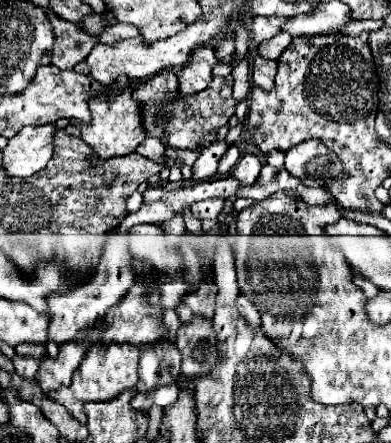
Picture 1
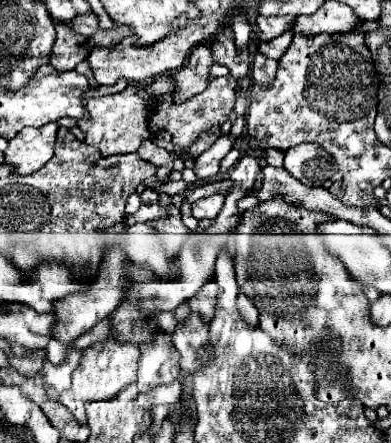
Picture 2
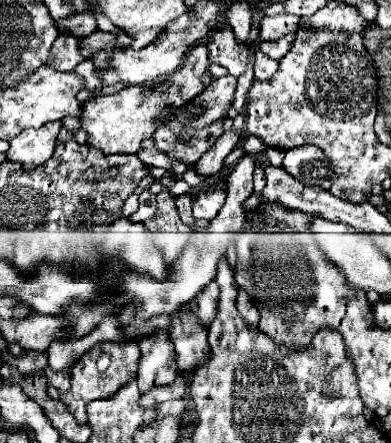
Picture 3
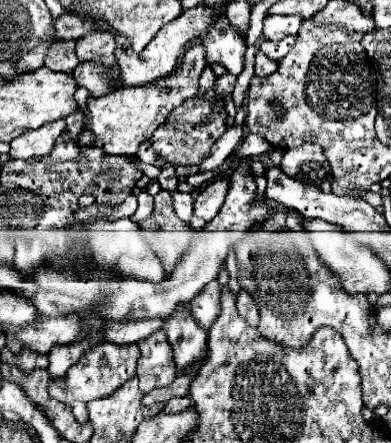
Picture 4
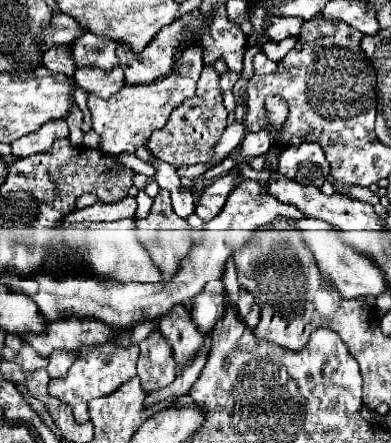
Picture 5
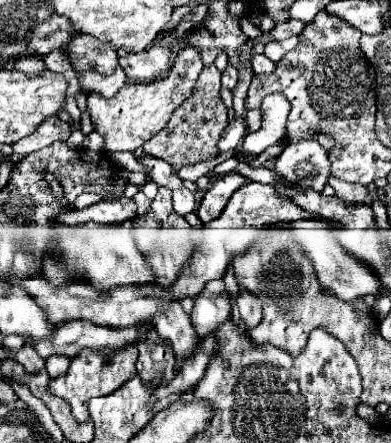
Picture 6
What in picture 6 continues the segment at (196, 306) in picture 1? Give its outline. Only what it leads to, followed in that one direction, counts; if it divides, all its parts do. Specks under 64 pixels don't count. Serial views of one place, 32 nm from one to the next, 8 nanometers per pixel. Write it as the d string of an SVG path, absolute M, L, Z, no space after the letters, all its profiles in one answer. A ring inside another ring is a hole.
M212 280L196 296L192 310L192 324L196 334L206 336L222 326L232 316L232 296L228 294L224 280Z

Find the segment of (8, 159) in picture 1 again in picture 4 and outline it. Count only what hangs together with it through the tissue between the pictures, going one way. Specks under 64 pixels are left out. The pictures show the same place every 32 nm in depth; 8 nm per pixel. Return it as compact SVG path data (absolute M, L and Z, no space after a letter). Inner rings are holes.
M54 120L44 124L44 128L24 132L24 136L18 136L16 140L10 142L10 156L12 158L36 158L36 156L48 156L52 150L56 138L66 132L66 122L64 120Z

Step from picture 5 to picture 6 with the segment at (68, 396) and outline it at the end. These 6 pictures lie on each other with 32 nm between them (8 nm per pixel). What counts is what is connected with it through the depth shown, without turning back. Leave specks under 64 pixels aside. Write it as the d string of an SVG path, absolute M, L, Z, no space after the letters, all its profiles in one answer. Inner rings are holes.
M134 344L122 348L120 352L80 352L80 356L70 362L70 368L64 376L50 380L50 390L72 406L72 414L78 422L86 422L90 418L88 400L94 396L106 396L130 380L136 374L136 360L138 350Z

